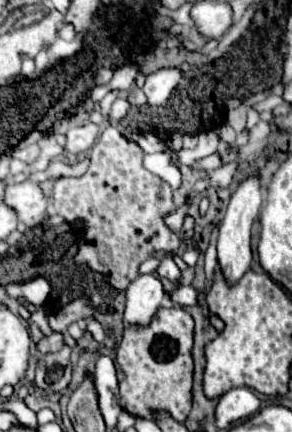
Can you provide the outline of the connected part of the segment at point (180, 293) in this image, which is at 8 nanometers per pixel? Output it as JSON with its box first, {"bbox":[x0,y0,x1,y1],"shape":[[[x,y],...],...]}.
{"bbox":[170,286,196,306],"shape":[[[178,286],[170,292],[170,300],[180,306],[194,306],[196,304],[196,290],[190,286]]]}

